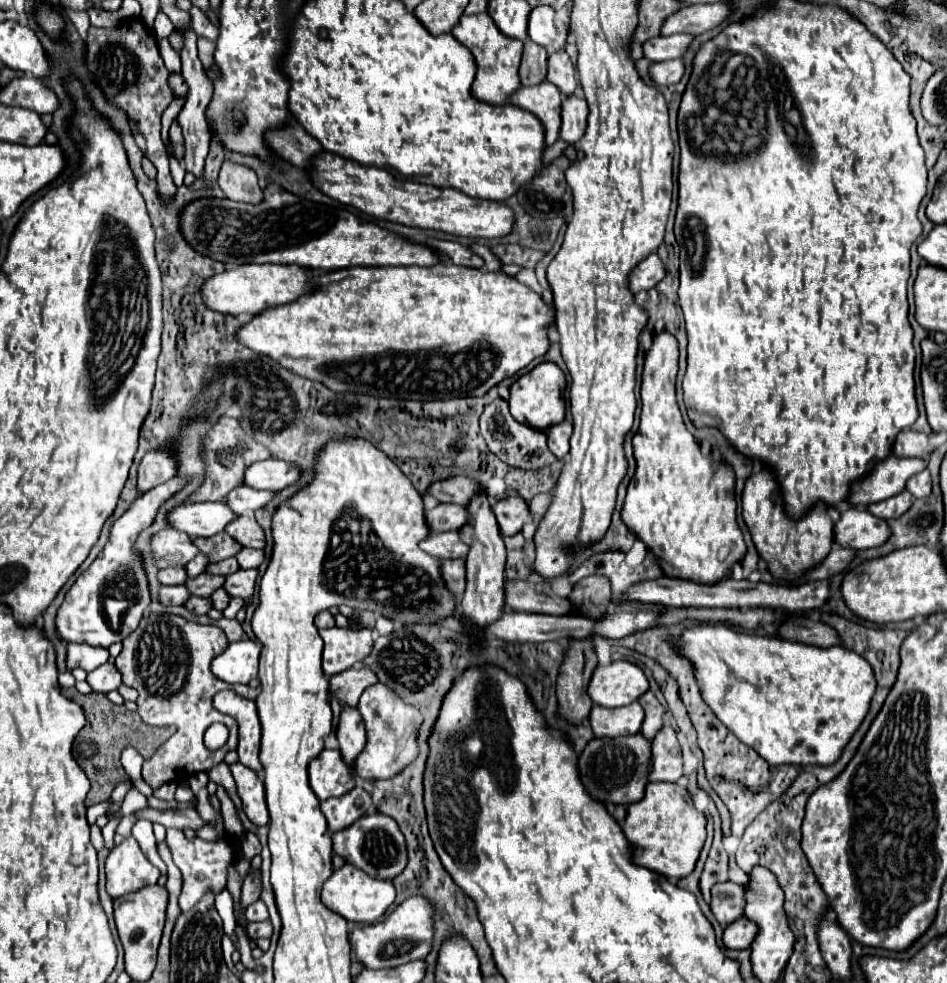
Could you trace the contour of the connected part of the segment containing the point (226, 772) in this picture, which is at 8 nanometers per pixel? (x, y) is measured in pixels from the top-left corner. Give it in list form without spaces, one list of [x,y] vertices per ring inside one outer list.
[[[225,761],[211,769],[208,776],[209,780],[215,782],[218,786],[224,787],[235,806],[242,810],[242,802],[237,794],[234,778]]]

